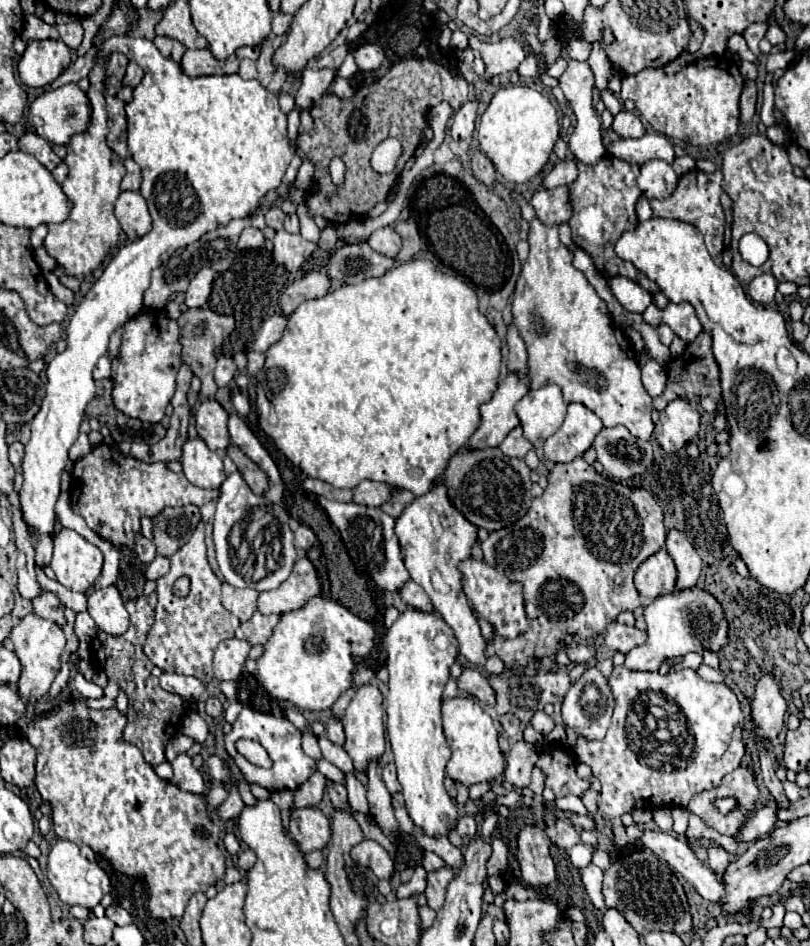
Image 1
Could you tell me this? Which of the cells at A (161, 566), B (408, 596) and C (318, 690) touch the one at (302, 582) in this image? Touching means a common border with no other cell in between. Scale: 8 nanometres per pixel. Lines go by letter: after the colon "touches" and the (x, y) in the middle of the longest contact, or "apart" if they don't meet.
A: apart
B: apart
C: touches (300, 607)

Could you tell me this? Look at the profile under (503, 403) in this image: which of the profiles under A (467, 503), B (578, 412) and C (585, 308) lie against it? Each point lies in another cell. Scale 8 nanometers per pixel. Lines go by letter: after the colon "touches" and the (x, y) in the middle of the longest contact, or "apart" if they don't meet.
A: touches (481, 448)
B: apart
C: touches (530, 379)

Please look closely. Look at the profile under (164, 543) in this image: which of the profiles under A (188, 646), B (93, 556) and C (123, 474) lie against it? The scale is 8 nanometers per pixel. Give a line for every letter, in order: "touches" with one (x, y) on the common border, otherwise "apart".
A: touches (186, 542)
B: apart
C: touches (176, 506)

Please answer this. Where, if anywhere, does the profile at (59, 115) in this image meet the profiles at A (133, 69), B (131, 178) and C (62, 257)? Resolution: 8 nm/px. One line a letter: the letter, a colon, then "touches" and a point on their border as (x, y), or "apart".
A: apart
B: apart
C: touches (88, 120)

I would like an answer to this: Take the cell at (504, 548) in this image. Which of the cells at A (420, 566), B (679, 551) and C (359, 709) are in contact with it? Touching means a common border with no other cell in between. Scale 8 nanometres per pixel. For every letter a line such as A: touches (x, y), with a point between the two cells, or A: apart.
A: touches (485, 650)
B: touches (665, 537)
C: apart

